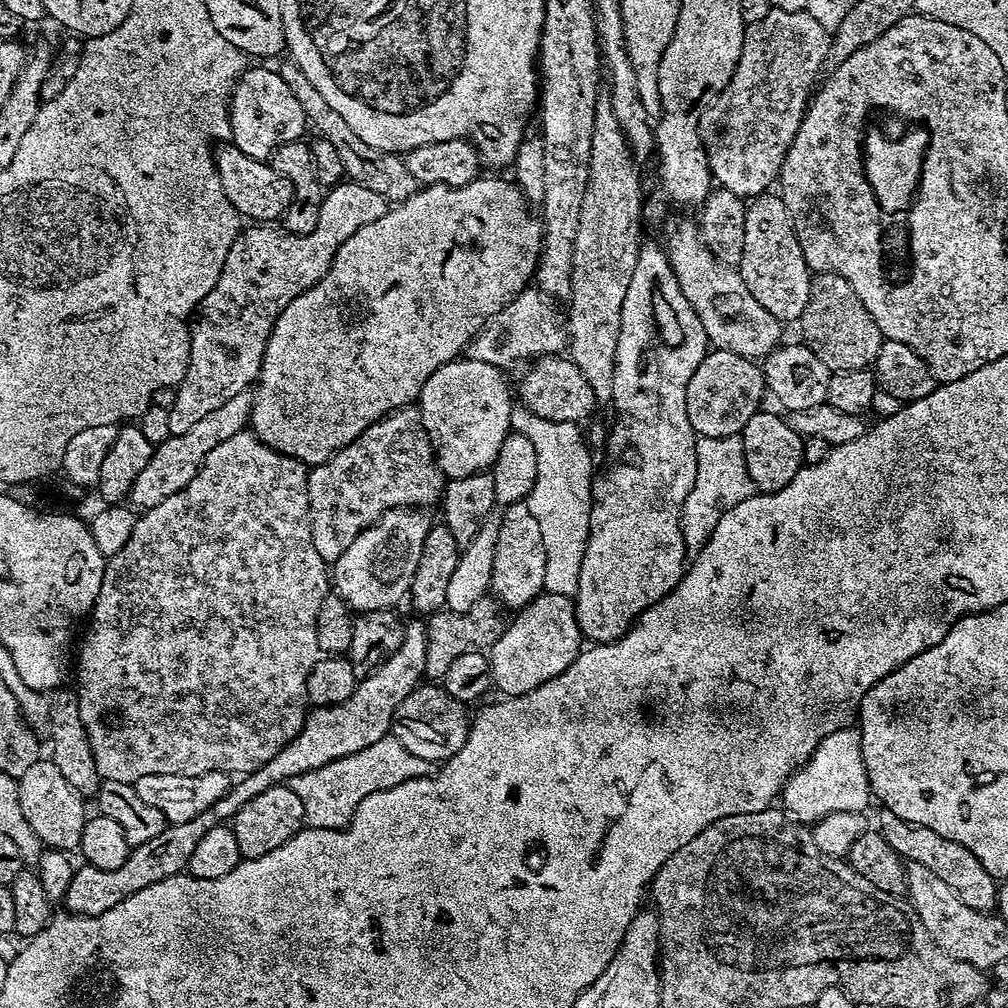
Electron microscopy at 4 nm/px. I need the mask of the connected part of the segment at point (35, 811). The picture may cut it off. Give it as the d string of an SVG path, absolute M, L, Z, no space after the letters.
M51 759L36 760L34 766L30 766L30 770L19 776L16 789L22 814L26 822L30 822L41 845L52 850L79 849L86 819L86 811L84 812L86 800L78 790L74 790L74 786L70 786L70 782L66 782L62 770L58 770L58 766L53 764Z

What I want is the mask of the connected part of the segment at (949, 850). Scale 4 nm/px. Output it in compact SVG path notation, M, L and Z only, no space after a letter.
M889 810L883 814L885 815L884 821L878 824L878 831L886 838L886 842L890 842L892 849L901 858L910 862L917 860L924 866L930 866L930 870L934 870L934 874L938 874L938 878L942 878L942 882L949 884L960 895L962 902L966 902L966 906L979 912L989 913L997 907L997 877L988 872L979 858L970 850L966 850L966 846L962 846L950 838L942 838L942 834L921 824L911 824Z

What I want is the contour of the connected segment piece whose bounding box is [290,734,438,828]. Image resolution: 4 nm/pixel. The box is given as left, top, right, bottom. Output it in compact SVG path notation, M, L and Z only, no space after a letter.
M389 734L346 758L331 760L321 768L298 773L290 781L290 786L294 794L302 798L304 819L311 827L346 828L352 823L352 815L358 810L362 798L378 790L393 788L407 780L430 776L437 768L437 761L410 754L410 750L402 746L402 742L398 742L395 736Z

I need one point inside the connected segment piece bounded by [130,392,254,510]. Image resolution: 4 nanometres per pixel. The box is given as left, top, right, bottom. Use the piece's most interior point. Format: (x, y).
(176, 460)

